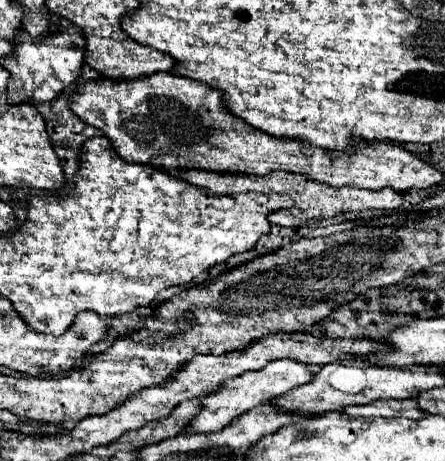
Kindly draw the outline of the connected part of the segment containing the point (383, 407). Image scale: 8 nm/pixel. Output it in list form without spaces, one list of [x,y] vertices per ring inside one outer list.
[[[376,400],[364,406],[348,406],[344,408],[346,414],[350,416],[404,416],[404,418],[412,418],[418,420],[424,416],[424,412],[418,410],[416,400]]]

